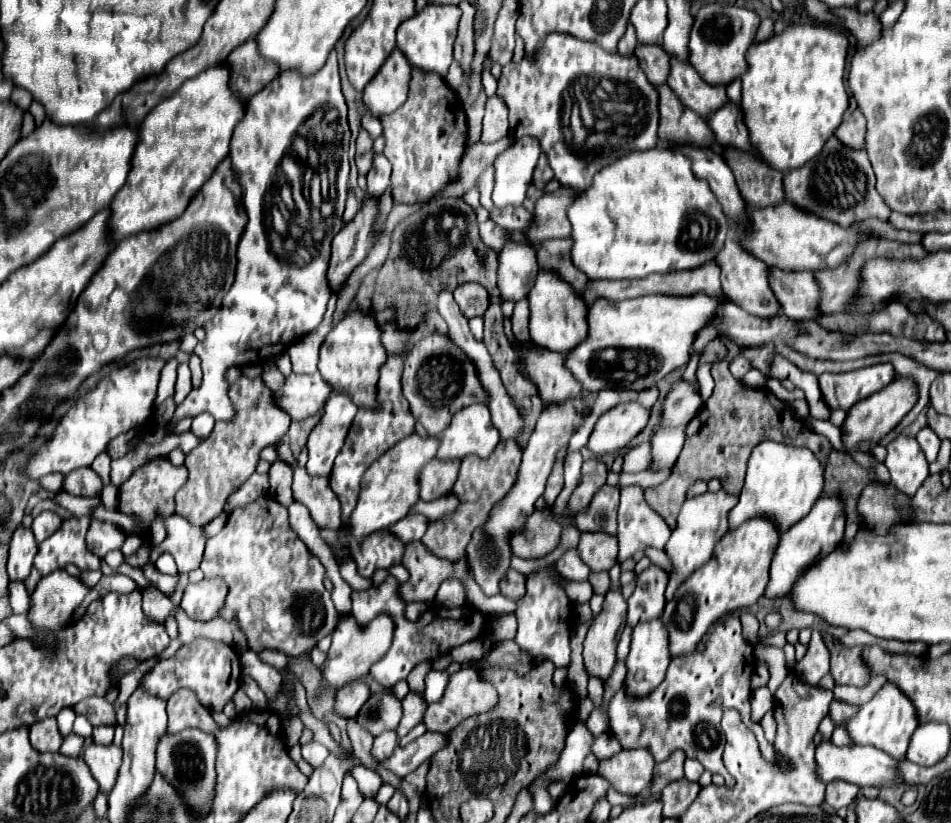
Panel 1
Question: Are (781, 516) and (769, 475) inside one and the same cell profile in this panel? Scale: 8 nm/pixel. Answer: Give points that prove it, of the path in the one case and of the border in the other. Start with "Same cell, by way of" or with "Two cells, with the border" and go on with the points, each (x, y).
Same cell, by way of (768, 496)

